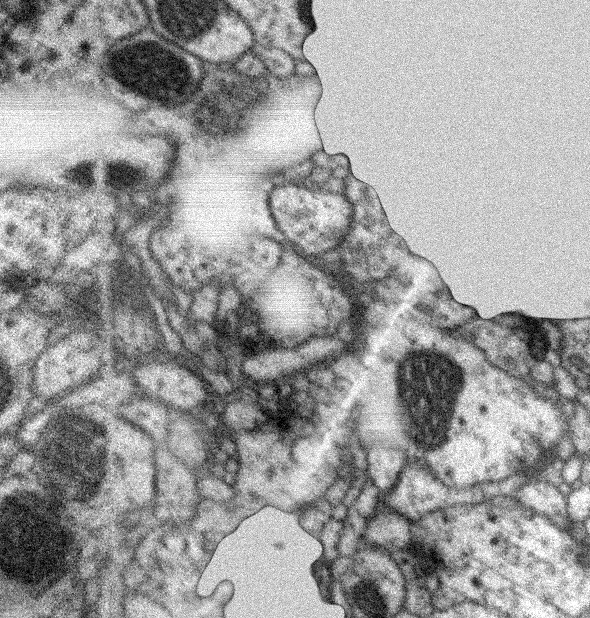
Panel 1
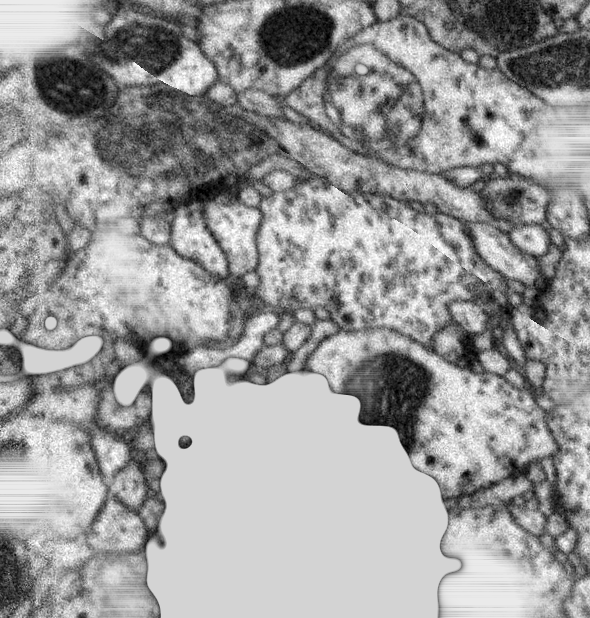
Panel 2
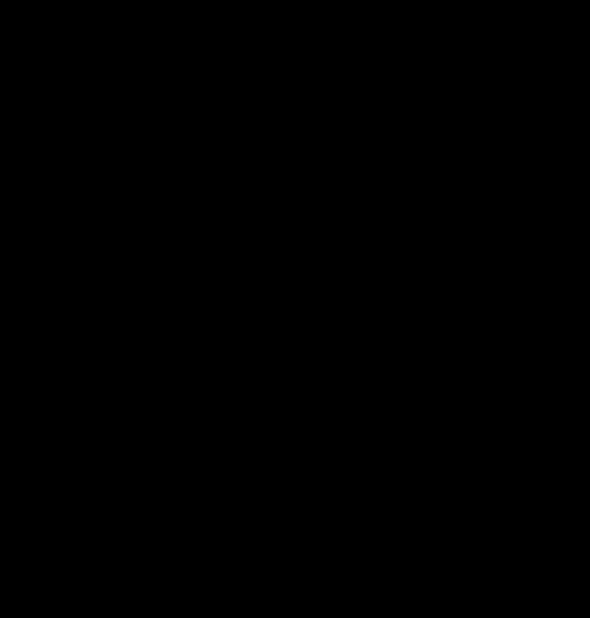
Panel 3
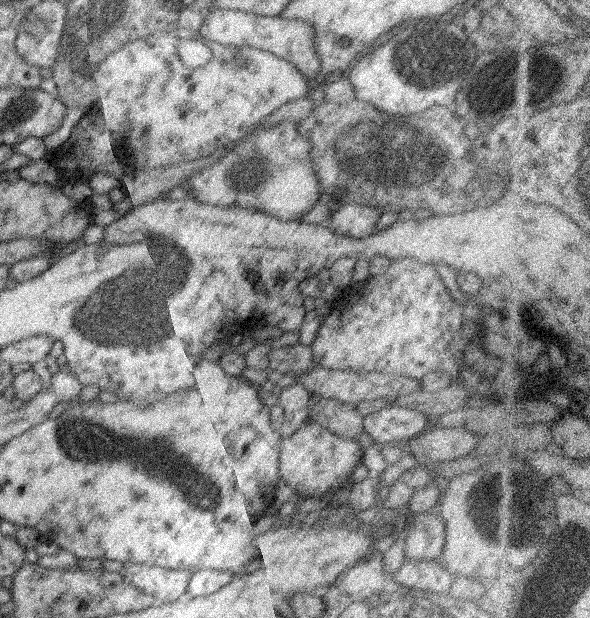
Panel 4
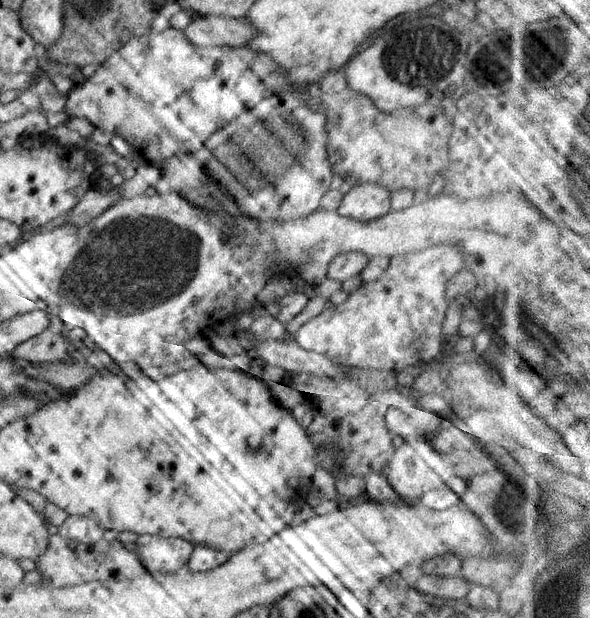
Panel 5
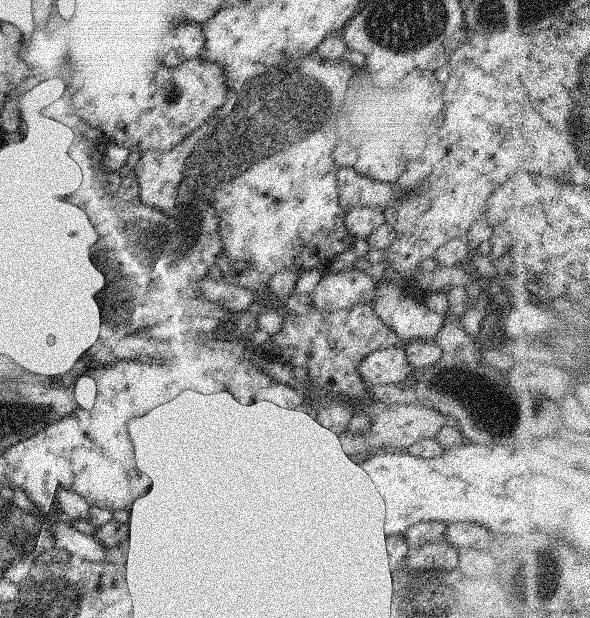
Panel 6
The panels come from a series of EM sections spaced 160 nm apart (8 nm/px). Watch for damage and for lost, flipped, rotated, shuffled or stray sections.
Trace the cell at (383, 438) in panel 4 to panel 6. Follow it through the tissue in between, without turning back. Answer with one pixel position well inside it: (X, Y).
(388, 366)

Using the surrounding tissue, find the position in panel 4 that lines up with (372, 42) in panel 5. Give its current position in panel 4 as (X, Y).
(378, 51)

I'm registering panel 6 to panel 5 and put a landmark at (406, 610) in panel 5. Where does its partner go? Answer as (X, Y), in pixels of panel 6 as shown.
(407, 561)

